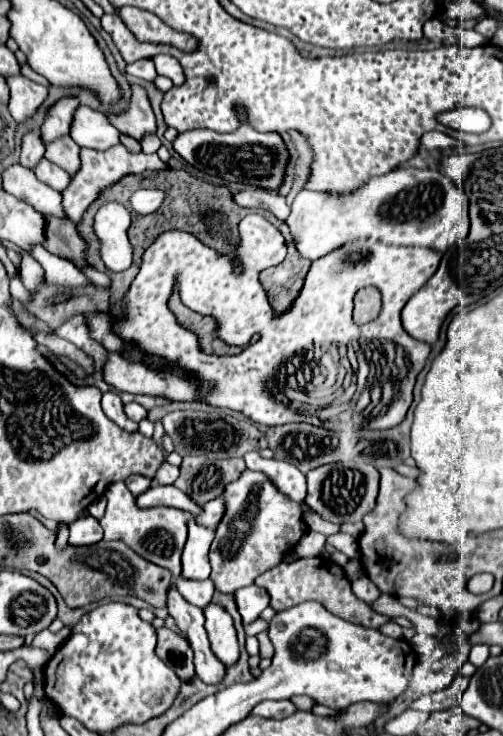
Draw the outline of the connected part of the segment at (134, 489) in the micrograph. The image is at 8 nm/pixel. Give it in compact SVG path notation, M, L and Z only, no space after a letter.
M130 475L124 483L126 483L126 487L130 489L130 493L132 493L134 497L142 495L142 493L150 487L150 479L144 479L144 477L140 477L140 475Z

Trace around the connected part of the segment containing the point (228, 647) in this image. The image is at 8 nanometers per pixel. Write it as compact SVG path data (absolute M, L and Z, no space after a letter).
M208 603L204 607L204 617L205 629L208 639L210 639L212 653L224 665L236 663L238 639L236 639L236 629L232 625L230 613L222 605L218 605L218 603Z

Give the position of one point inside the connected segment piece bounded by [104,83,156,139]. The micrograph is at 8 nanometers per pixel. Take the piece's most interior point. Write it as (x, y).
(137, 119)

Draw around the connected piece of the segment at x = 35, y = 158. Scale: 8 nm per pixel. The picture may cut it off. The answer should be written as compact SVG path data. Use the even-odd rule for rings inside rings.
M28 131L22 137L22 155L20 163L28 169L32 169L40 159L44 157L44 141L40 137L40 131Z

